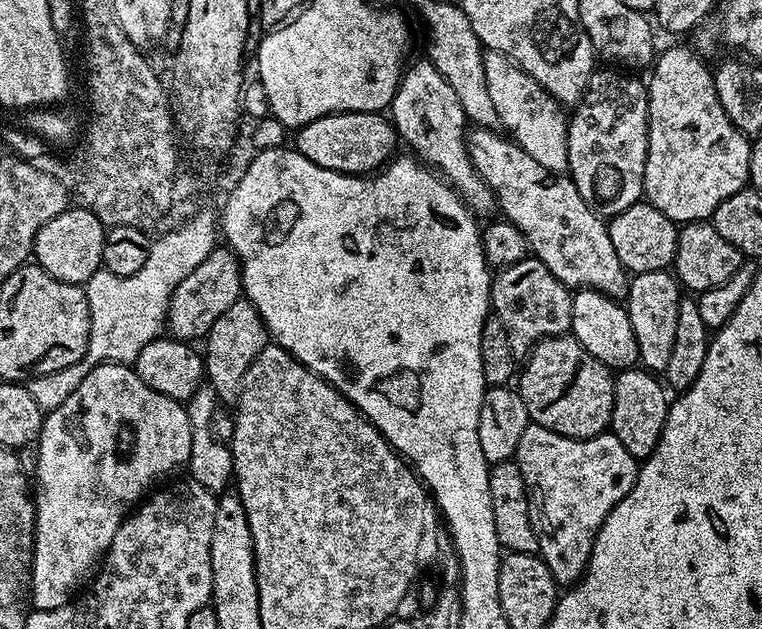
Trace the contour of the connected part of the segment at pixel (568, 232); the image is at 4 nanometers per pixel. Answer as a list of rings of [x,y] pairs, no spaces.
[[[473,127],[467,137],[468,157],[472,160],[474,170],[478,170],[491,190],[503,219],[522,230],[531,255],[541,260],[546,270],[550,270],[550,274],[554,274],[554,278],[558,278],[558,282],[565,284],[569,290],[592,288],[613,298],[623,297],[626,292],[626,273],[610,242],[605,217],[596,213],[582,198],[582,194],[578,194],[578,186],[574,186],[571,176],[551,172],[546,170],[546,166],[538,166],[538,162],[534,162],[534,158],[530,158],[526,150],[519,148],[515,140],[499,131]]]

